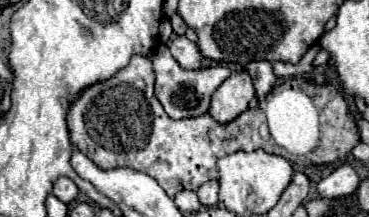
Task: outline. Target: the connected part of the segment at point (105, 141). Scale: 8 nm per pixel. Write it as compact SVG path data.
M134 54L130 64L116 72L116 76L84 88L68 108L68 132L72 144L86 154L98 168L132 168L152 176L162 190L174 198L182 190L198 190L204 182L218 178L216 162L234 152L264 150L288 158L288 152L260 136L254 124L258 110L246 110L228 124L218 124L210 114L198 118L174 120L166 116L162 104L154 94L152 60Z

